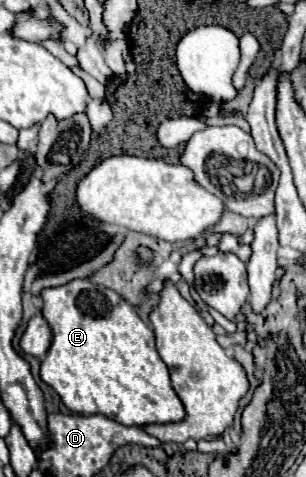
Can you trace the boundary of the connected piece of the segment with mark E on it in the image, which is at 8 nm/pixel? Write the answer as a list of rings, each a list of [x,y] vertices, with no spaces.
[[[78,278],[64,286],[42,290],[42,316],[52,330],[52,342],[40,366],[40,378],[58,392],[68,410],[86,416],[104,414],[124,426],[144,426],[154,422],[166,424],[184,418],[184,406],[170,384],[166,364],[156,352],[152,330],[122,296],[102,286],[94,288],[90,280]]]

